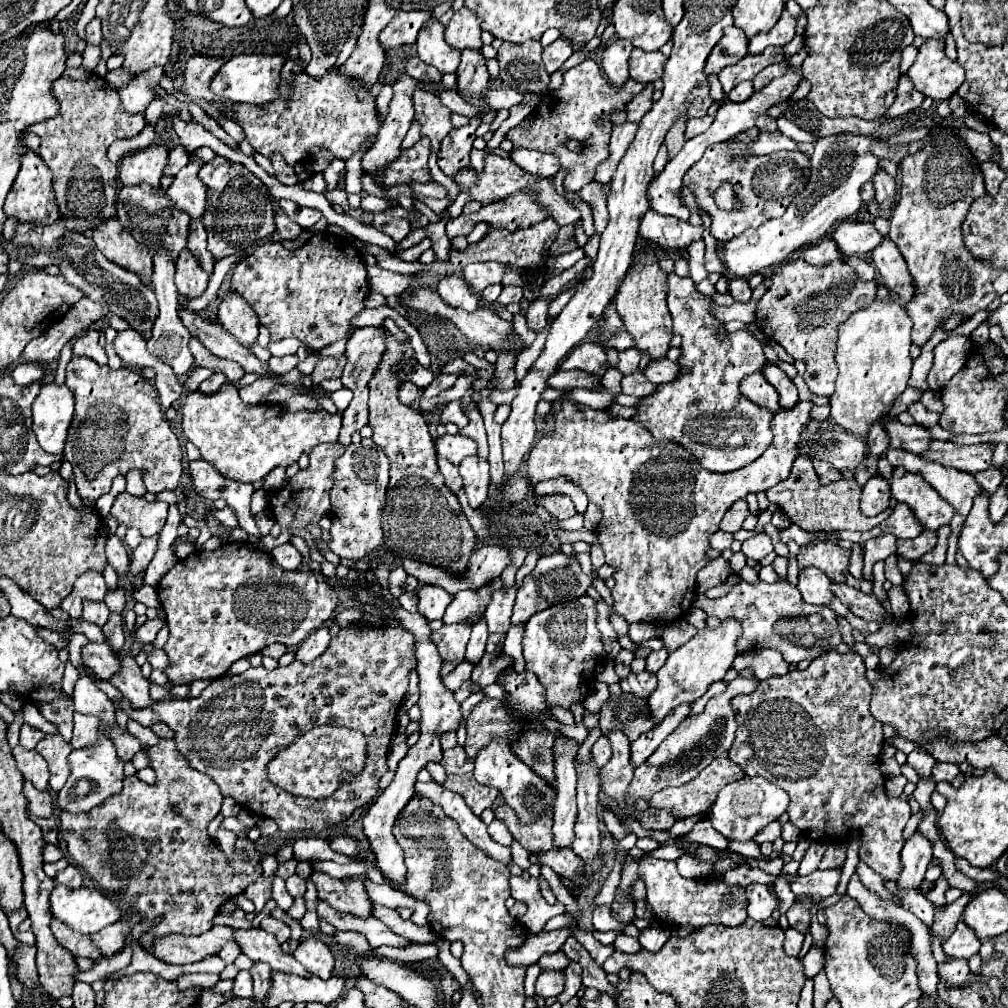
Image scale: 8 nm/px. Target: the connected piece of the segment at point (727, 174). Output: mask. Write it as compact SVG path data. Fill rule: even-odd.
M724 142L710 146L704 156L686 172L684 184L696 196L696 202L702 210L706 210L712 218L710 234L720 240L728 242L734 236L740 236L746 228L756 228L770 218L778 218L784 214L786 206L792 202L792 196L808 182L808 156L802 152L776 152L768 158L728 158L724 154ZM722 182L732 182L736 190L736 200L742 204L742 210L718 210L714 204L714 190Z

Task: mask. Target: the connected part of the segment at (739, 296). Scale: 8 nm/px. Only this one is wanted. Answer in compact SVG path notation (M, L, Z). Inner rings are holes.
M734 278L734 282L730 284L730 296L734 298L734 302L750 302L752 298L752 288L748 286L748 282L744 278Z

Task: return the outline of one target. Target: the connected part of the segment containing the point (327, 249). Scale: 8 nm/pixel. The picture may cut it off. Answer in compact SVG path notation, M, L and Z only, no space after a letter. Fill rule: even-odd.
M312 234L306 244L296 250L286 250L280 242L268 240L254 254L238 262L232 274L232 294L224 296L218 308L218 322L244 346L252 346L258 336L258 326L266 326L272 334L272 340L298 338L306 348L318 352L328 344L334 344L340 338L346 338L350 332L350 320L364 310L362 302L368 296L368 276L362 254L350 246L348 240L336 238L330 234Z

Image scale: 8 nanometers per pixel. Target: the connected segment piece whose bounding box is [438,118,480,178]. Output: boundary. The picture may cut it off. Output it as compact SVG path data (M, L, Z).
M470 118L470 124L464 128L454 128L452 134L448 134L448 138L444 138L442 146L440 146L440 154L438 154L438 166L440 170L452 178L452 174L456 174L456 170L460 170L460 166L468 166L470 164L470 150L472 150L472 142L474 142L474 132L480 126L478 118Z

